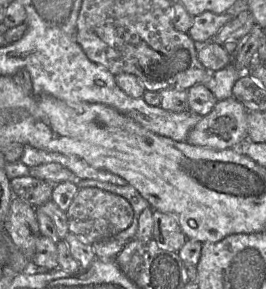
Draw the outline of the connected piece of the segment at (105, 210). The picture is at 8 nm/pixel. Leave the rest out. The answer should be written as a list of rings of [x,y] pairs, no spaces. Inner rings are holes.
[[[95,187],[79,188],[65,213],[69,233],[89,244],[113,238],[127,229],[133,219],[132,207],[125,198]]]

